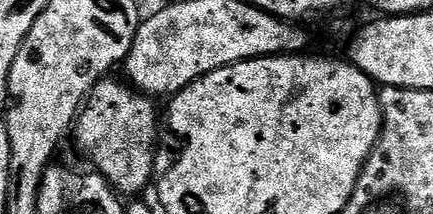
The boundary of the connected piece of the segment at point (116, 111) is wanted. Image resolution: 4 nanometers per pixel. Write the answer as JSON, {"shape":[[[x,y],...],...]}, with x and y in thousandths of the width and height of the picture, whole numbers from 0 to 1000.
{"shape":[[[249,360],[222,388],[208,444],[201,449],[169,593],[173,668],[210,738],[208,776],[277,916],[312,921],[319,893],[339,874],[349,836],[349,794],[358,780],[358,607],[372,593],[372,537],[358,523],[358,500],[342,449],[305,416],[291,383],[263,388],[263,364]]]}

